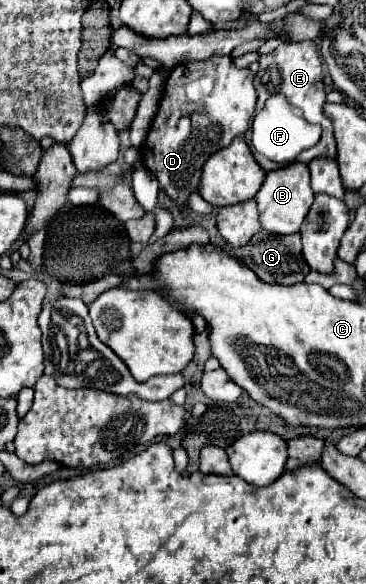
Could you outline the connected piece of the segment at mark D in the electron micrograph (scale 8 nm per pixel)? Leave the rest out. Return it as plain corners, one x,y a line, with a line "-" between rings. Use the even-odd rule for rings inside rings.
213,55
197,65
171,69
159,111
141,147
147,169
171,199
187,205
189,193
197,191
205,159
249,129
249,119
255,115
255,99
251,69
235,67
229,55

